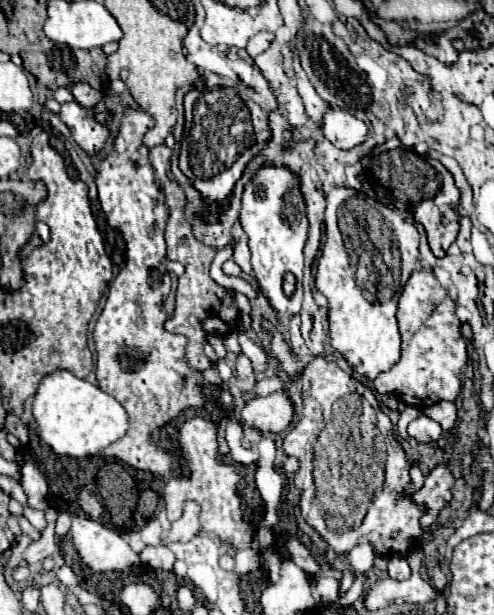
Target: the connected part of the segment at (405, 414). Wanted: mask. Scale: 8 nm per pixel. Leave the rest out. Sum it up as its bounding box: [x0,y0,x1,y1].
[398,405,421,439]

